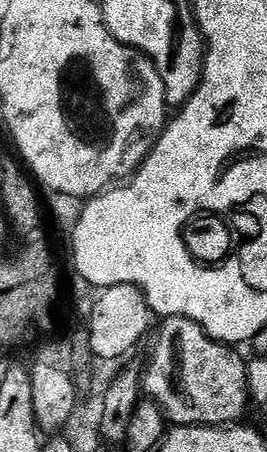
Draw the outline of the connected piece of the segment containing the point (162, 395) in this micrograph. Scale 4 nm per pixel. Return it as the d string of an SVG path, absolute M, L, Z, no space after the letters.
M172 318L167 336L159 343L151 368L141 379L144 392L157 401L164 416L181 427L221 427L235 425L247 411L249 384L247 363L212 337L192 319Z

